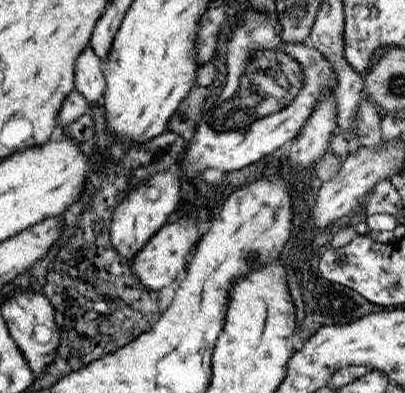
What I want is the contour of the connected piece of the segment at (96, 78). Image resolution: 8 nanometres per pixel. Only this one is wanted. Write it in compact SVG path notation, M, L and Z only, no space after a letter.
M89 45L77 57L75 63L75 90L88 103L101 102L106 91L106 80L103 74L104 65Z

